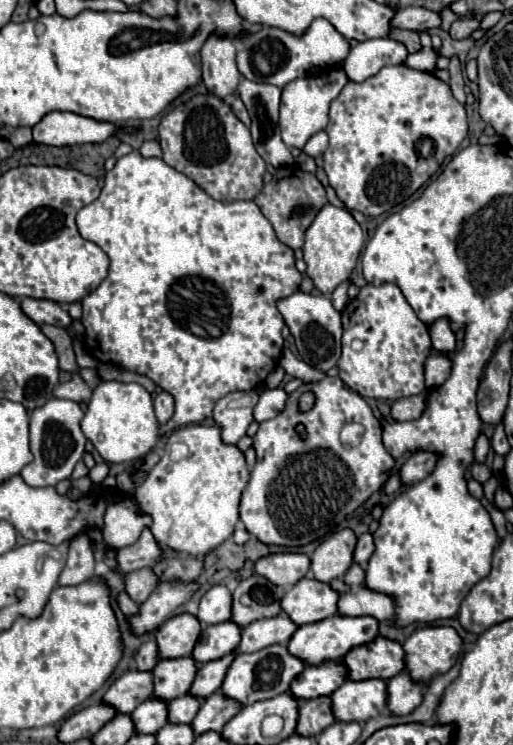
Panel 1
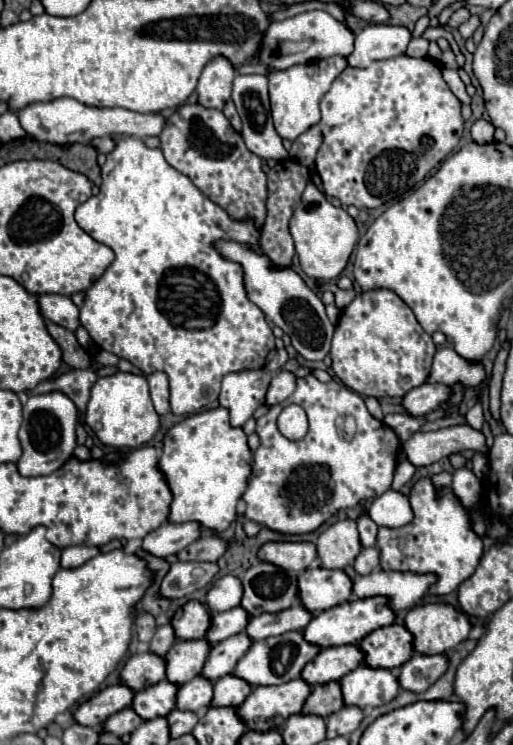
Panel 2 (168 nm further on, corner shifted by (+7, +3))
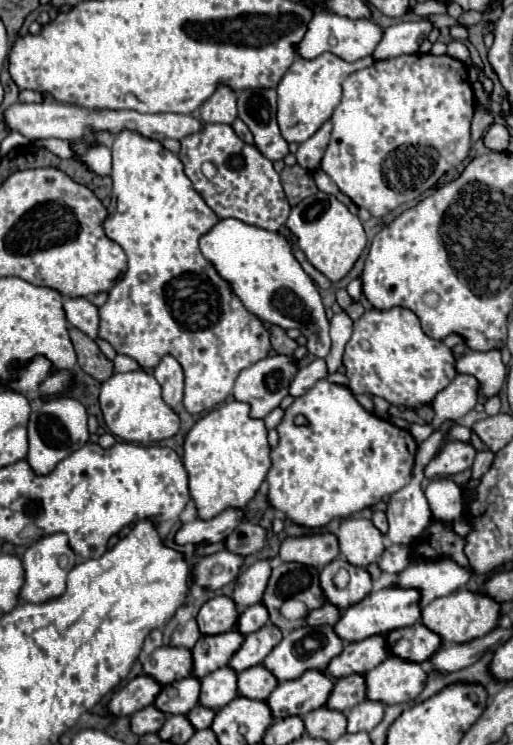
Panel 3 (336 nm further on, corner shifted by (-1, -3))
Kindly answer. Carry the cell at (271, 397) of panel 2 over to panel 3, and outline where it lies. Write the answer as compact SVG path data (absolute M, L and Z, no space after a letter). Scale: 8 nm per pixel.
M316 358L312 364L304 366L298 370L298 374L294 376L292 384L290 384L290 396L298 398L302 394L306 394L318 380L326 378L326 362L322 358Z

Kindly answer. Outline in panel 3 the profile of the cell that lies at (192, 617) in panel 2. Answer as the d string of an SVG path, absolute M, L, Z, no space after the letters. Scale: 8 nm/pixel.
M216 596L202 604L196 622L202 634L224 634L236 626L238 620L238 610L232 598L228 596Z

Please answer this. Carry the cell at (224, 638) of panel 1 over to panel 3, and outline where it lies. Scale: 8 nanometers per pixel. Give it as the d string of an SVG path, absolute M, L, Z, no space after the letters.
M258 602L258 604L254 604L254 606L240 612L238 622L236 622L236 630L242 636L248 636L248 634L260 630L266 622L268 622L268 610L266 610L264 604Z

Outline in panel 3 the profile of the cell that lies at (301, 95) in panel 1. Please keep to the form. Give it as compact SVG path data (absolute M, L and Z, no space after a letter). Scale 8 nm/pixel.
M330 52L314 58L314 60L302 60L296 58L292 66L284 72L282 80L278 82L277 91L277 122L280 124L280 132L286 142L302 144L306 142L326 120L330 120L332 110L338 106L342 98L342 82L356 70L362 70L370 66L374 60L362 58L356 62L346 62Z

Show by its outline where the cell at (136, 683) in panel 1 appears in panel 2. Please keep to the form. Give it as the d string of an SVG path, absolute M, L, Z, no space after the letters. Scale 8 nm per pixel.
M154 652L130 656L122 670L122 682L136 692L164 678L166 678L166 660Z

